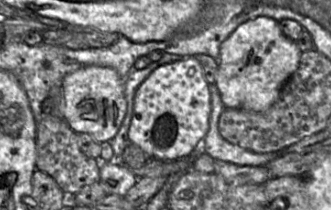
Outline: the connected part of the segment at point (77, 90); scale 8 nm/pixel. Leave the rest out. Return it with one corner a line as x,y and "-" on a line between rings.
85,66
67,74
61,83
64,100
63,120
79,133
88,133
99,143
109,142
117,134
127,112
127,101
124,94
124,79
117,71
104,66

